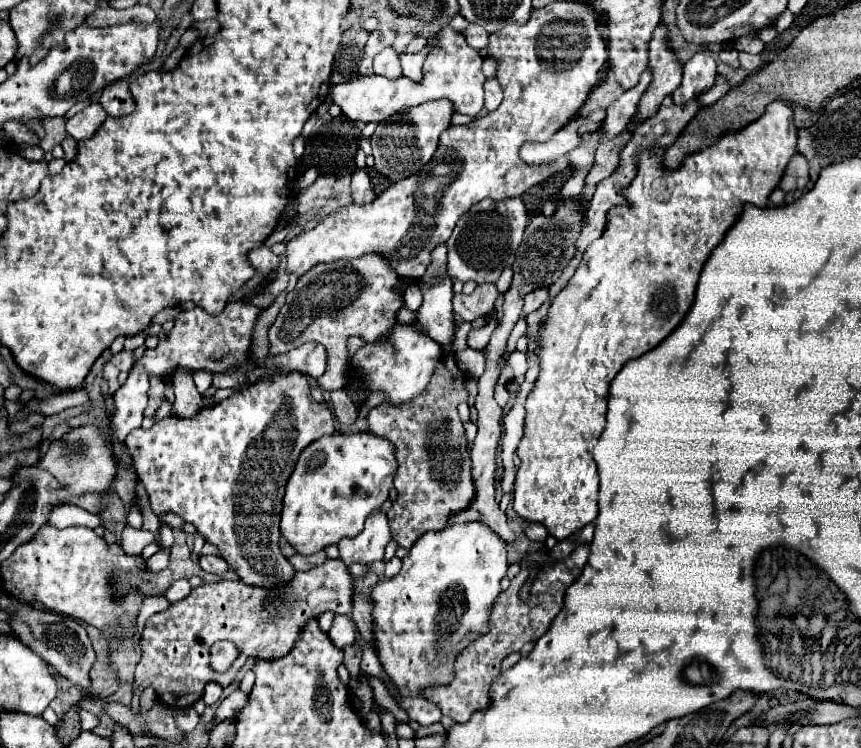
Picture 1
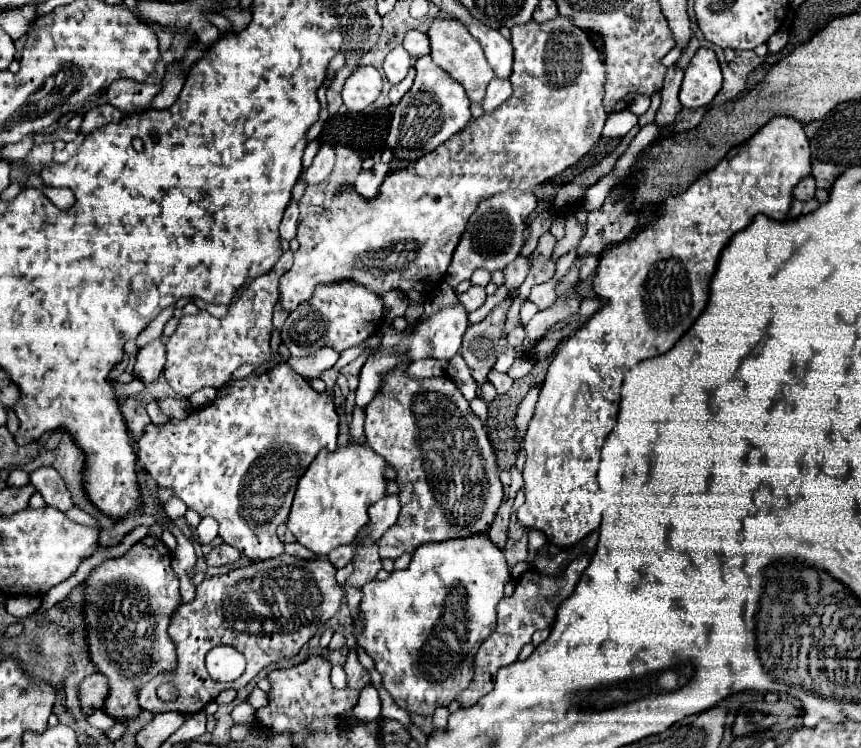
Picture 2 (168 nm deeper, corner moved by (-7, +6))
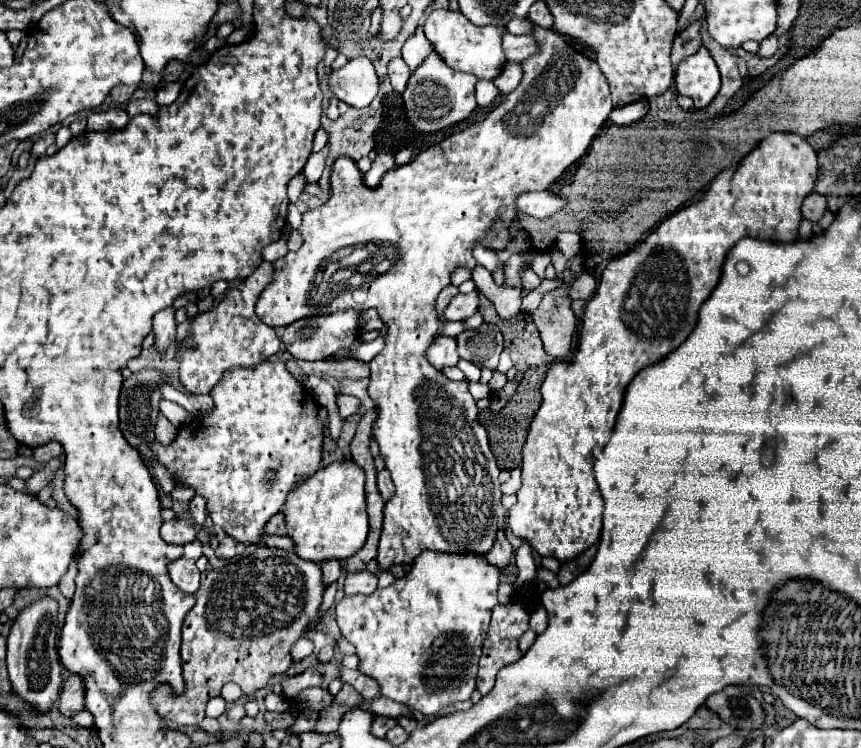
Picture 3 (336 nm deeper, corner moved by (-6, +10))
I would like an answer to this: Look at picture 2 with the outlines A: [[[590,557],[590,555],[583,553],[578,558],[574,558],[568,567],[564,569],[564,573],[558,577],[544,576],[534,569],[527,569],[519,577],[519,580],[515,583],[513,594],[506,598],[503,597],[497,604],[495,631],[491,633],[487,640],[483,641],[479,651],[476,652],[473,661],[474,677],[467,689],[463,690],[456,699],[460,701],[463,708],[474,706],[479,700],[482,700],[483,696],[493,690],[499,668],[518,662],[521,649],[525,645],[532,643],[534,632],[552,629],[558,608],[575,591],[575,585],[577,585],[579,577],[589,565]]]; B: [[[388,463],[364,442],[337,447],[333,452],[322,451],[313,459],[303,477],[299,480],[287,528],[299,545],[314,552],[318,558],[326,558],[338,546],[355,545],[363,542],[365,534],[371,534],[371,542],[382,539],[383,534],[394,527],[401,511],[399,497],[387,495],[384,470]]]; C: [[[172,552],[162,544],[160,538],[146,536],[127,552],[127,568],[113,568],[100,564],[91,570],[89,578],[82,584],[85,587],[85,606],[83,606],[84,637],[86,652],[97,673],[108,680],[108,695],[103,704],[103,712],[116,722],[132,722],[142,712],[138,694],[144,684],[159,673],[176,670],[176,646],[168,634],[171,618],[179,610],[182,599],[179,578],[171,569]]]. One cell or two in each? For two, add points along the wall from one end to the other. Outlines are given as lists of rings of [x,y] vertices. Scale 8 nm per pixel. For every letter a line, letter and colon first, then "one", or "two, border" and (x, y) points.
A: one
B: two, border (385, 495), (376, 500), (367, 509), (367, 523), (355, 537), (356, 543)
C: one

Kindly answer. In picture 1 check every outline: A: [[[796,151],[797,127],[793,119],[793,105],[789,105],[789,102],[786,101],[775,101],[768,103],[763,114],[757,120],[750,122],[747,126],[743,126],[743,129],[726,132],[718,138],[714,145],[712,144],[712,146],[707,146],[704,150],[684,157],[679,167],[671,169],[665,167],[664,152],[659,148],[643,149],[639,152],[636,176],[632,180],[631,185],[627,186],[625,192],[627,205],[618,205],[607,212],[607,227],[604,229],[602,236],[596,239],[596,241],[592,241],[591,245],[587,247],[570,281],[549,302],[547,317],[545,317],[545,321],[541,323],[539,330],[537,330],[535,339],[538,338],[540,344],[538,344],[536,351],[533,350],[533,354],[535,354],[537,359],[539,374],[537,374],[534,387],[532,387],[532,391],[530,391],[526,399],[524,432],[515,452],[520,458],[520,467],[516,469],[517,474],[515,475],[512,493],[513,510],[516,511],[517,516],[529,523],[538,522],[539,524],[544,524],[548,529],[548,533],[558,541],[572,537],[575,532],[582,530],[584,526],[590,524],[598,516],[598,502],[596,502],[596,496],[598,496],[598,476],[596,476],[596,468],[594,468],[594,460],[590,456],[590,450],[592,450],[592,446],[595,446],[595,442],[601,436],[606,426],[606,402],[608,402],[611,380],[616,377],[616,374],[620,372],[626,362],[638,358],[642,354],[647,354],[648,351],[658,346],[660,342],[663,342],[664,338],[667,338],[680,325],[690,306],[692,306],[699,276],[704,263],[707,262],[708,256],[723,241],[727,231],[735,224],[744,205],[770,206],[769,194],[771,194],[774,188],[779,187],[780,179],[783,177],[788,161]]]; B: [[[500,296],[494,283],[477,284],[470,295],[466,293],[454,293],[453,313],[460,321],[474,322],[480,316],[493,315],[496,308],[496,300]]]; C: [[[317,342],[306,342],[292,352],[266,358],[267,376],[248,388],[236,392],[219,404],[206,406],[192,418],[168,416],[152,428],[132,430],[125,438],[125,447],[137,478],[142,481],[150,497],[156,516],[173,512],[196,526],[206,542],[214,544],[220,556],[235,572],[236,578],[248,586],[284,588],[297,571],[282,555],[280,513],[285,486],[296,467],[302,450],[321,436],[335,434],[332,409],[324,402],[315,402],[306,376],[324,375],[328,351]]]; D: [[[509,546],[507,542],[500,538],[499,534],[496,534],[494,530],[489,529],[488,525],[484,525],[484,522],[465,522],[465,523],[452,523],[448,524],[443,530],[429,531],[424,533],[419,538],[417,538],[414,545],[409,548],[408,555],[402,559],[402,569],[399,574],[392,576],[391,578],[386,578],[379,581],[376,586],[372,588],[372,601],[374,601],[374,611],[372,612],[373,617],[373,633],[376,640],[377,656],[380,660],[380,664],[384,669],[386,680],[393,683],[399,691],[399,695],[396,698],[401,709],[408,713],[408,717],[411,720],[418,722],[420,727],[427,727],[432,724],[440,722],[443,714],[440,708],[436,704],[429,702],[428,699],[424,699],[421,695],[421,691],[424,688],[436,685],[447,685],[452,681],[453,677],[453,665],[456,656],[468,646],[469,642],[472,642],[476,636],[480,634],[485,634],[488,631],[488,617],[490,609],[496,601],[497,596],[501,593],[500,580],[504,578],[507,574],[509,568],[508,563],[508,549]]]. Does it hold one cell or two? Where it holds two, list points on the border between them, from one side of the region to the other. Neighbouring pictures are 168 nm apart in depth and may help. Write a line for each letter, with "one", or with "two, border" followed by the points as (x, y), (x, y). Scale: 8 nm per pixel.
A: one
B: one
C: two, border (267, 368), (280, 366), (282, 368), (298, 370), (307, 375)
D: one

